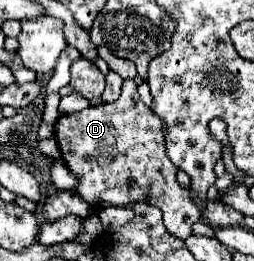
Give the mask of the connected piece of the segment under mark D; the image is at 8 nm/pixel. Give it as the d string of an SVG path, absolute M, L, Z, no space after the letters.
M132 79L124 81L122 95L116 103L88 107L78 113L62 115L54 125L54 135L60 145L62 161L78 179L78 185L74 187L76 195L82 197L86 203L90 203L94 209L100 209L106 205L128 207L130 203L148 201L152 197L152 205L164 211L164 225L170 235L178 239L188 239L188 235L192 235L192 225L200 219L200 213L190 199L190 191L182 189L176 181L178 167L174 167L174 163L170 163L170 157L166 155L162 121L140 101L136 83Z

